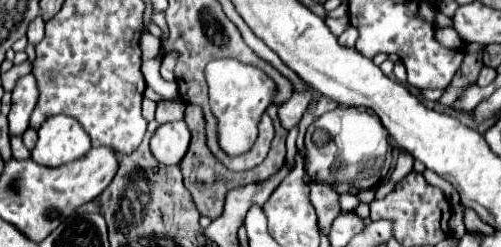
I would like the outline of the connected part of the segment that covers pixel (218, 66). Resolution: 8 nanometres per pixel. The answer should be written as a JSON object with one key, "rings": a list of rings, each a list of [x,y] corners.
{"rings":[[[214,59],[206,65],[204,75],[208,83],[210,109],[218,121],[220,149],[224,149],[230,157],[250,151],[258,139],[258,123],[266,109],[274,105],[274,93],[278,93],[278,87],[262,69],[238,59]]]}

